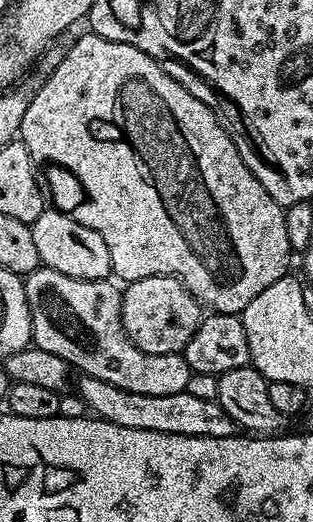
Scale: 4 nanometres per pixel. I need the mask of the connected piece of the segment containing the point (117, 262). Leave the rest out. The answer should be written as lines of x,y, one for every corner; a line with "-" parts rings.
86,34
76,42
72,48
68,47
63,53
57,70
42,81
43,85
34,89
29,110
25,110
25,118
21,118
18,139
29,150
36,165
42,166
41,176
48,180
51,168
61,168
63,172
71,174
75,180
83,182
83,190
77,194
77,199
69,213
81,226
89,226
89,230
99,232
105,238
105,246
109,246
111,255
111,271
120,281
130,282
149,278
150,276
173,276
180,280
187,289
195,295
196,300
204,309
212,313
230,312
241,314
265,286
273,286
277,278
288,275
293,259
289,246
289,234
285,234
285,210
273,198
269,198
269,190
257,182
253,170
245,166
241,154
237,154
237,146
225,134
223,121
215,117
215,111
193,94
181,86
149,54
137,50
137,46
129,46
125,42
117,42
109,38
101,38
94,34

